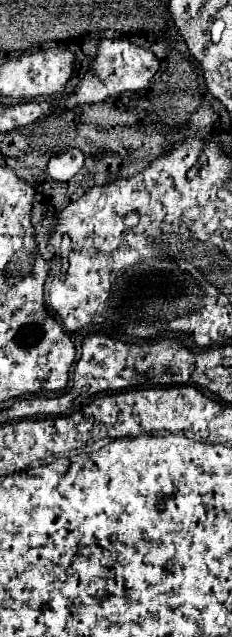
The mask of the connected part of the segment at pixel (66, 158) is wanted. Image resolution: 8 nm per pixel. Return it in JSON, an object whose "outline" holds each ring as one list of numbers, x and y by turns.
{"outline":[[73,148,73,150,67,150,59,156,53,156,49,160,49,176,57,182,67,182,69,178,73,178,79,170,83,168,83,152]]}

